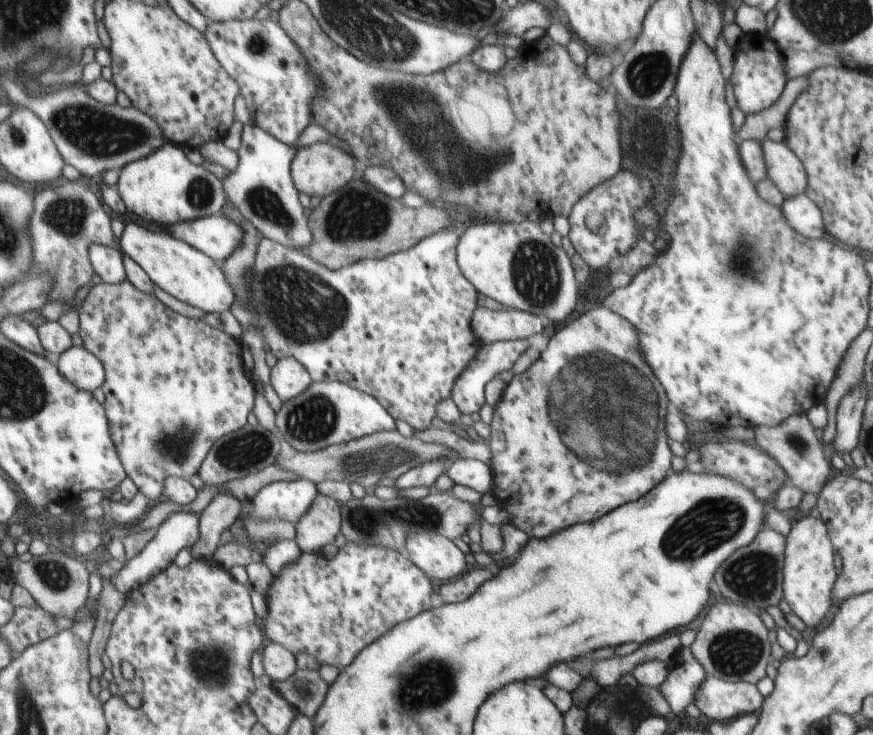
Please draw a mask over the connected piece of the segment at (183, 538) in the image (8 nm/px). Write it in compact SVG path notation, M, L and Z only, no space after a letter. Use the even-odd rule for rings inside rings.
M175 513L170 515L157 530L152 540L147 543L140 554L128 561L125 566L112 577L114 586L126 596L136 588L148 582L150 578L162 572L174 562L176 555L184 548L191 547L201 538L199 531L200 514Z

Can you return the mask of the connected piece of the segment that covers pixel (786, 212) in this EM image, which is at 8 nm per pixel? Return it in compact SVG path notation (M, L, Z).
M805 194L786 198L780 210L785 221L798 234L814 240L826 236L821 210Z

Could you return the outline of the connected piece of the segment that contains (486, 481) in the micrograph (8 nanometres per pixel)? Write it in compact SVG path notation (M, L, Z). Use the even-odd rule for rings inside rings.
M458 459L446 468L446 474L456 485L464 485L482 494L492 489L493 472L491 468L476 459Z

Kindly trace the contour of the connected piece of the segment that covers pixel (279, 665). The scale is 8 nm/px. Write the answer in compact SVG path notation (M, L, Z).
M268 644L260 651L263 658L264 673L272 681L285 681L296 672L295 656L283 646Z

